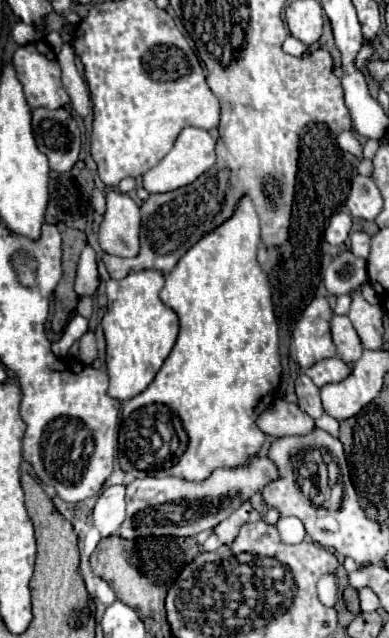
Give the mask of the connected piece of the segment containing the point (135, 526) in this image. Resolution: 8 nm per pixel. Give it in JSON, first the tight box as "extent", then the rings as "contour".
{"extent":[120,456,278,540],"contour":[[[254,456],[240,468],[220,468],[204,482],[186,482],[182,478],[156,478],[146,476],[126,486],[126,520],[120,526],[124,540],[148,538],[148,536],[196,536],[206,528],[218,526],[228,518],[242,502],[262,490],[266,484],[278,480],[278,468],[266,456]]]}

